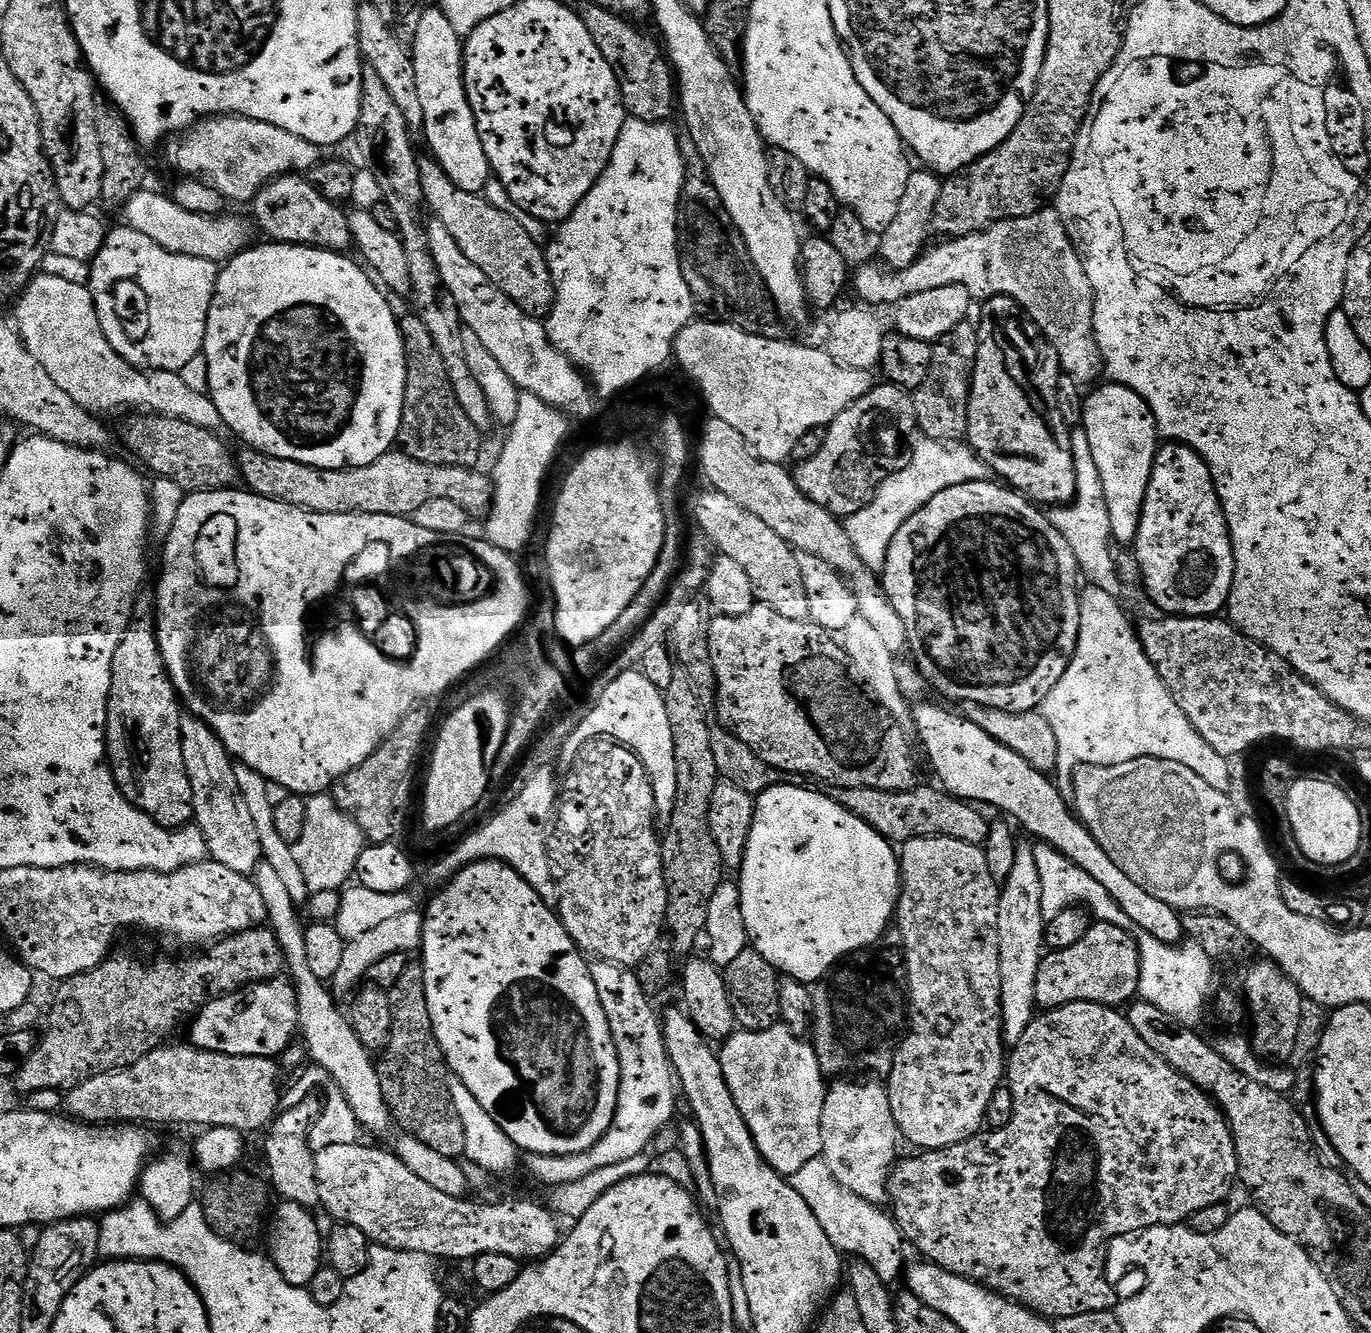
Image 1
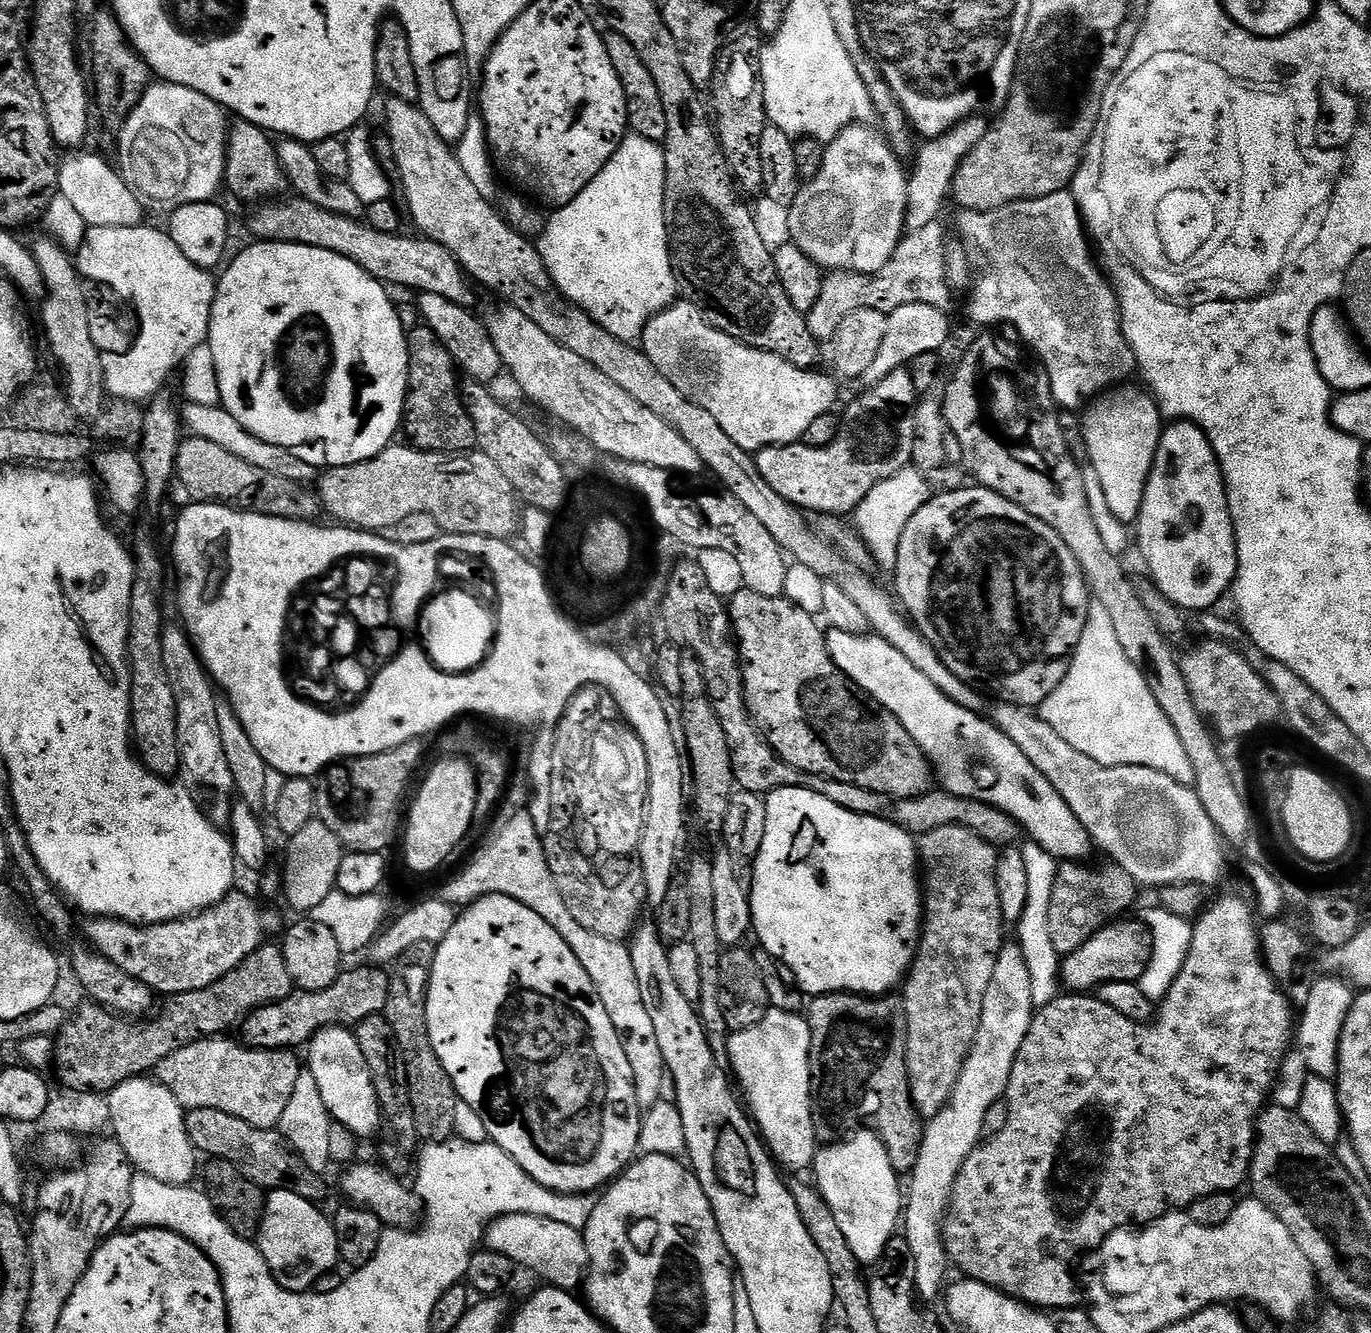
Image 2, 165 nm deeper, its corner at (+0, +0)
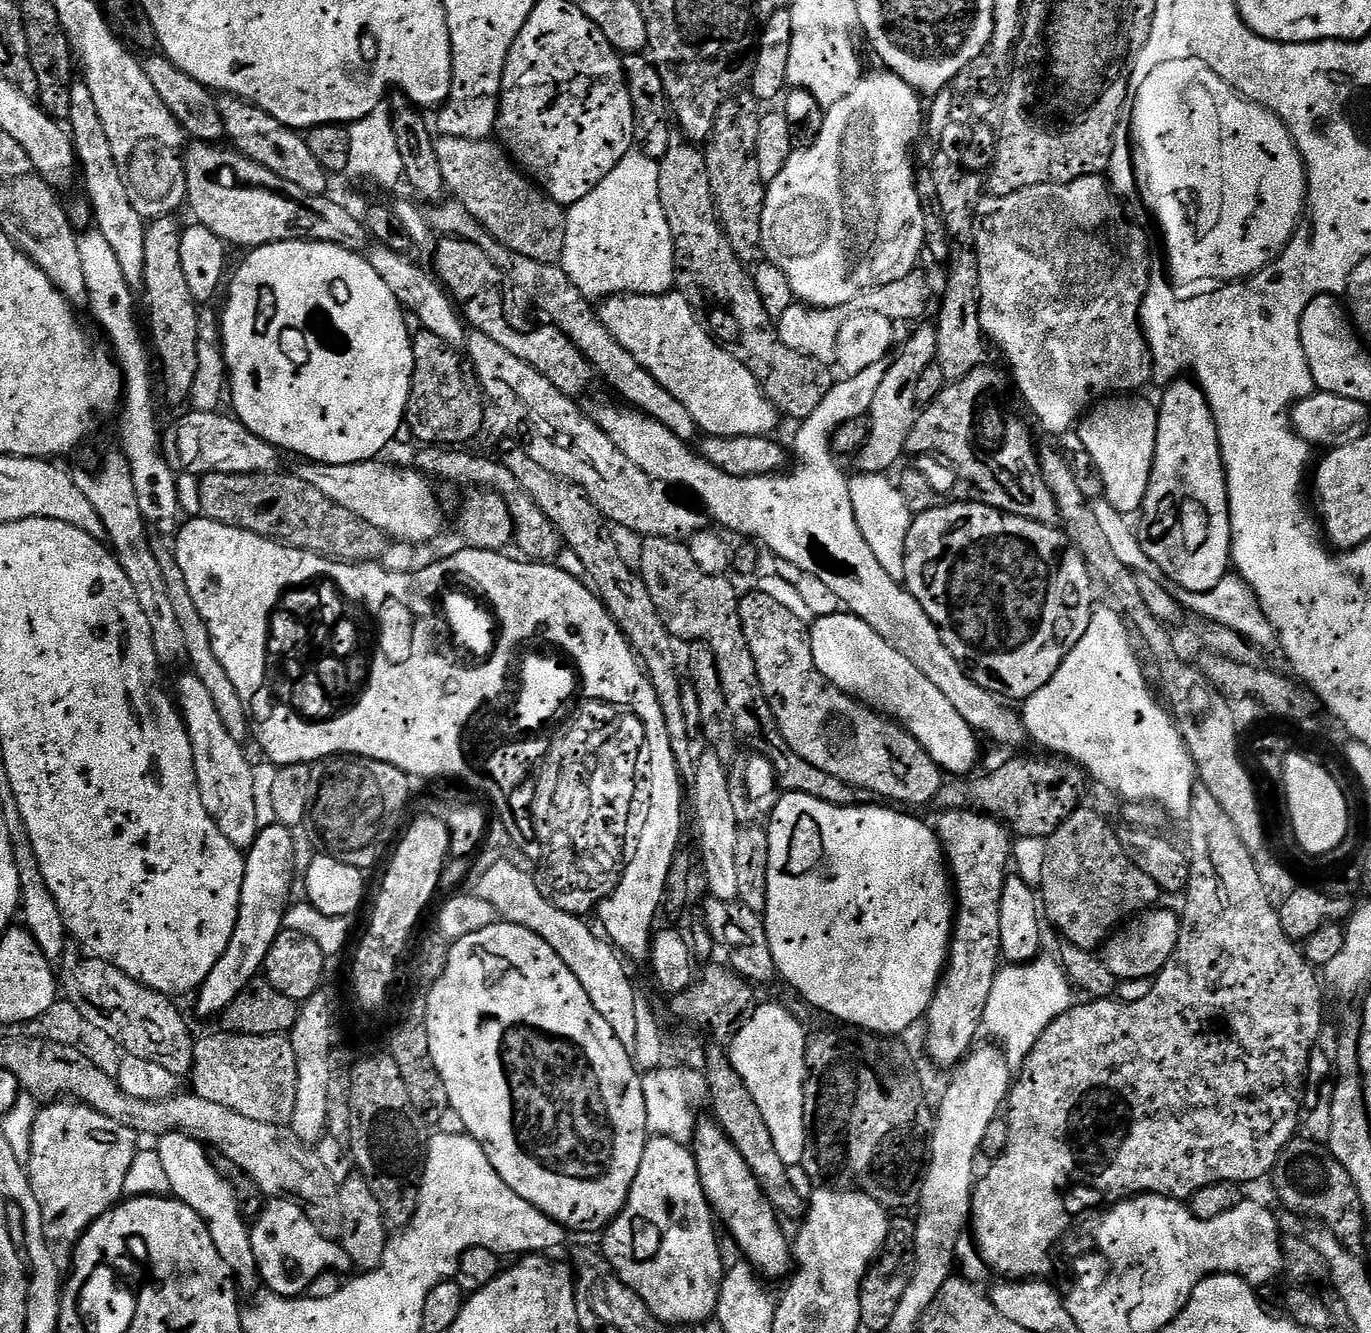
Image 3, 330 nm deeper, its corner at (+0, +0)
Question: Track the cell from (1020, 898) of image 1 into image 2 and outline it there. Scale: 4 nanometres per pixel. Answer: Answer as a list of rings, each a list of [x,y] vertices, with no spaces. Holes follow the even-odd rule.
[[[1005,943],[1000,950],[1000,957],[994,966],[994,978],[986,990],[986,998],[982,1006],[982,1018],[978,1026],[976,1041],[972,1043],[971,1050],[960,1072],[960,1080],[954,1086],[952,1097],[945,1104],[937,1116],[927,1121],[924,1130],[924,1141],[920,1144],[918,1162],[910,1173],[912,1189],[906,1192],[906,1207],[902,1212],[902,1235],[908,1240],[910,1254],[914,1262],[914,1287],[917,1297],[921,1301],[932,1300],[945,1287],[944,1275],[950,1269],[948,1253],[944,1250],[942,1239],[942,1225],[948,1211],[948,1201],[952,1198],[952,1187],[956,1181],[956,1175],[960,1167],[966,1162],[966,1158],[981,1143],[984,1131],[982,1130],[982,1118],[986,1118],[986,1110],[994,1106],[1007,1093],[1008,1083],[1012,1067],[1016,1061],[1018,1050],[1026,1038],[1026,1034],[1032,1025],[1034,1005],[1032,991],[1030,990],[1030,972],[1024,961],[1024,955],[1019,943]]]

